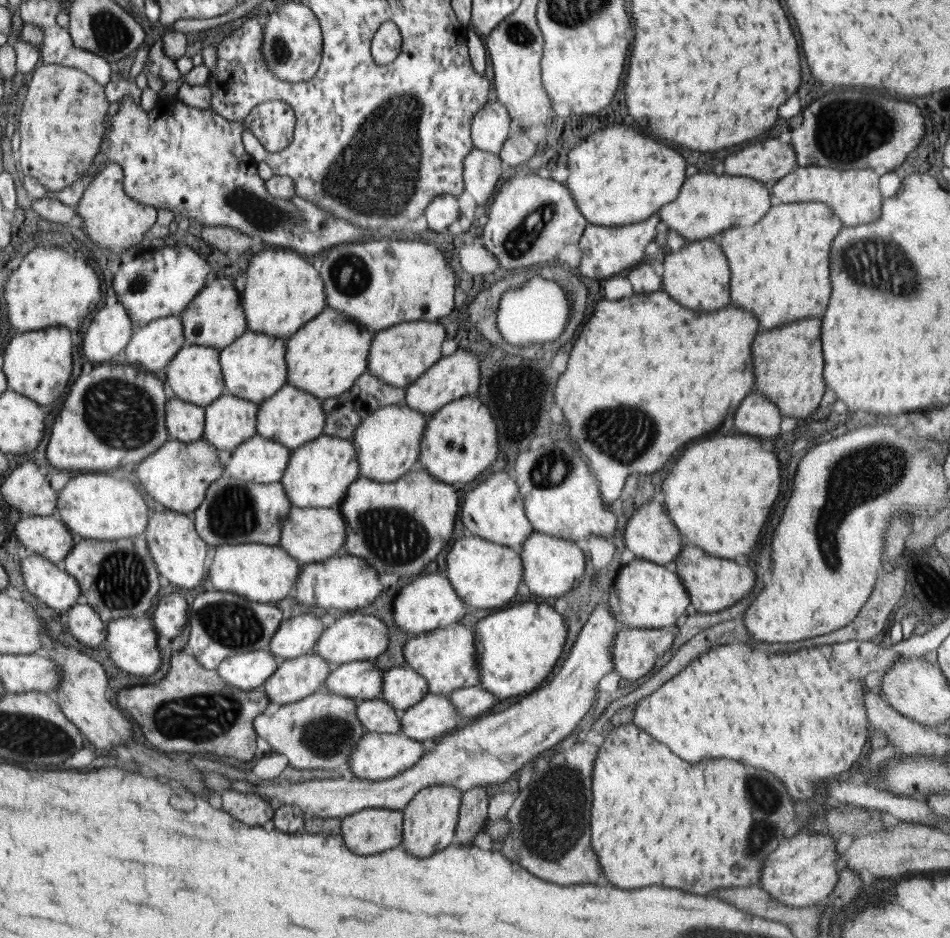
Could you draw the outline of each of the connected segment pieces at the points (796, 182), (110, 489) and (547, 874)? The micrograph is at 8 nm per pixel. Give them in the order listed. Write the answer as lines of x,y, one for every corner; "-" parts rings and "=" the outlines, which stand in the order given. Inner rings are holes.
797,166
784,178
770,186
775,202
822,202
842,221
844,227
874,222
881,217
883,196
879,187
881,174
872,169
838,170
824,166
=
86,474
76,476
59,493
60,519
77,538
94,540
118,540
136,537
145,532
148,522
148,506
138,494
138,488
126,476
=
585,741
578,743
565,752
548,758
536,760
537,766
532,772
524,789
519,789
519,796
504,816
509,820
509,834
501,843
500,852
509,861
520,863
530,874
556,882
556,884
580,884
580,882
596,882
602,878
602,870
598,858
590,846
590,820
592,808
591,772
598,746

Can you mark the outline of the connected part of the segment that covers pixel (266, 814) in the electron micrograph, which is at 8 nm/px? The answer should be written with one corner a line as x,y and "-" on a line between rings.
228,790
221,794
224,810
235,815
240,822
248,826
262,826
264,822
272,820
275,809
260,795
244,795
238,791

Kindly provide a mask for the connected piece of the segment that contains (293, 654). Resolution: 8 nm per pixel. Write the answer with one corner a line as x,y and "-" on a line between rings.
302,614
286,620
284,625
279,627
268,649
276,658
293,659
311,652
322,631
320,618
312,614

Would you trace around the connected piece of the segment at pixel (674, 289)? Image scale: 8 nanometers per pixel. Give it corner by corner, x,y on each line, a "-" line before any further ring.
711,239
690,242
679,252
672,252
663,257
663,286
676,302
688,308
700,310
718,310
730,302
730,272
728,261
721,247

